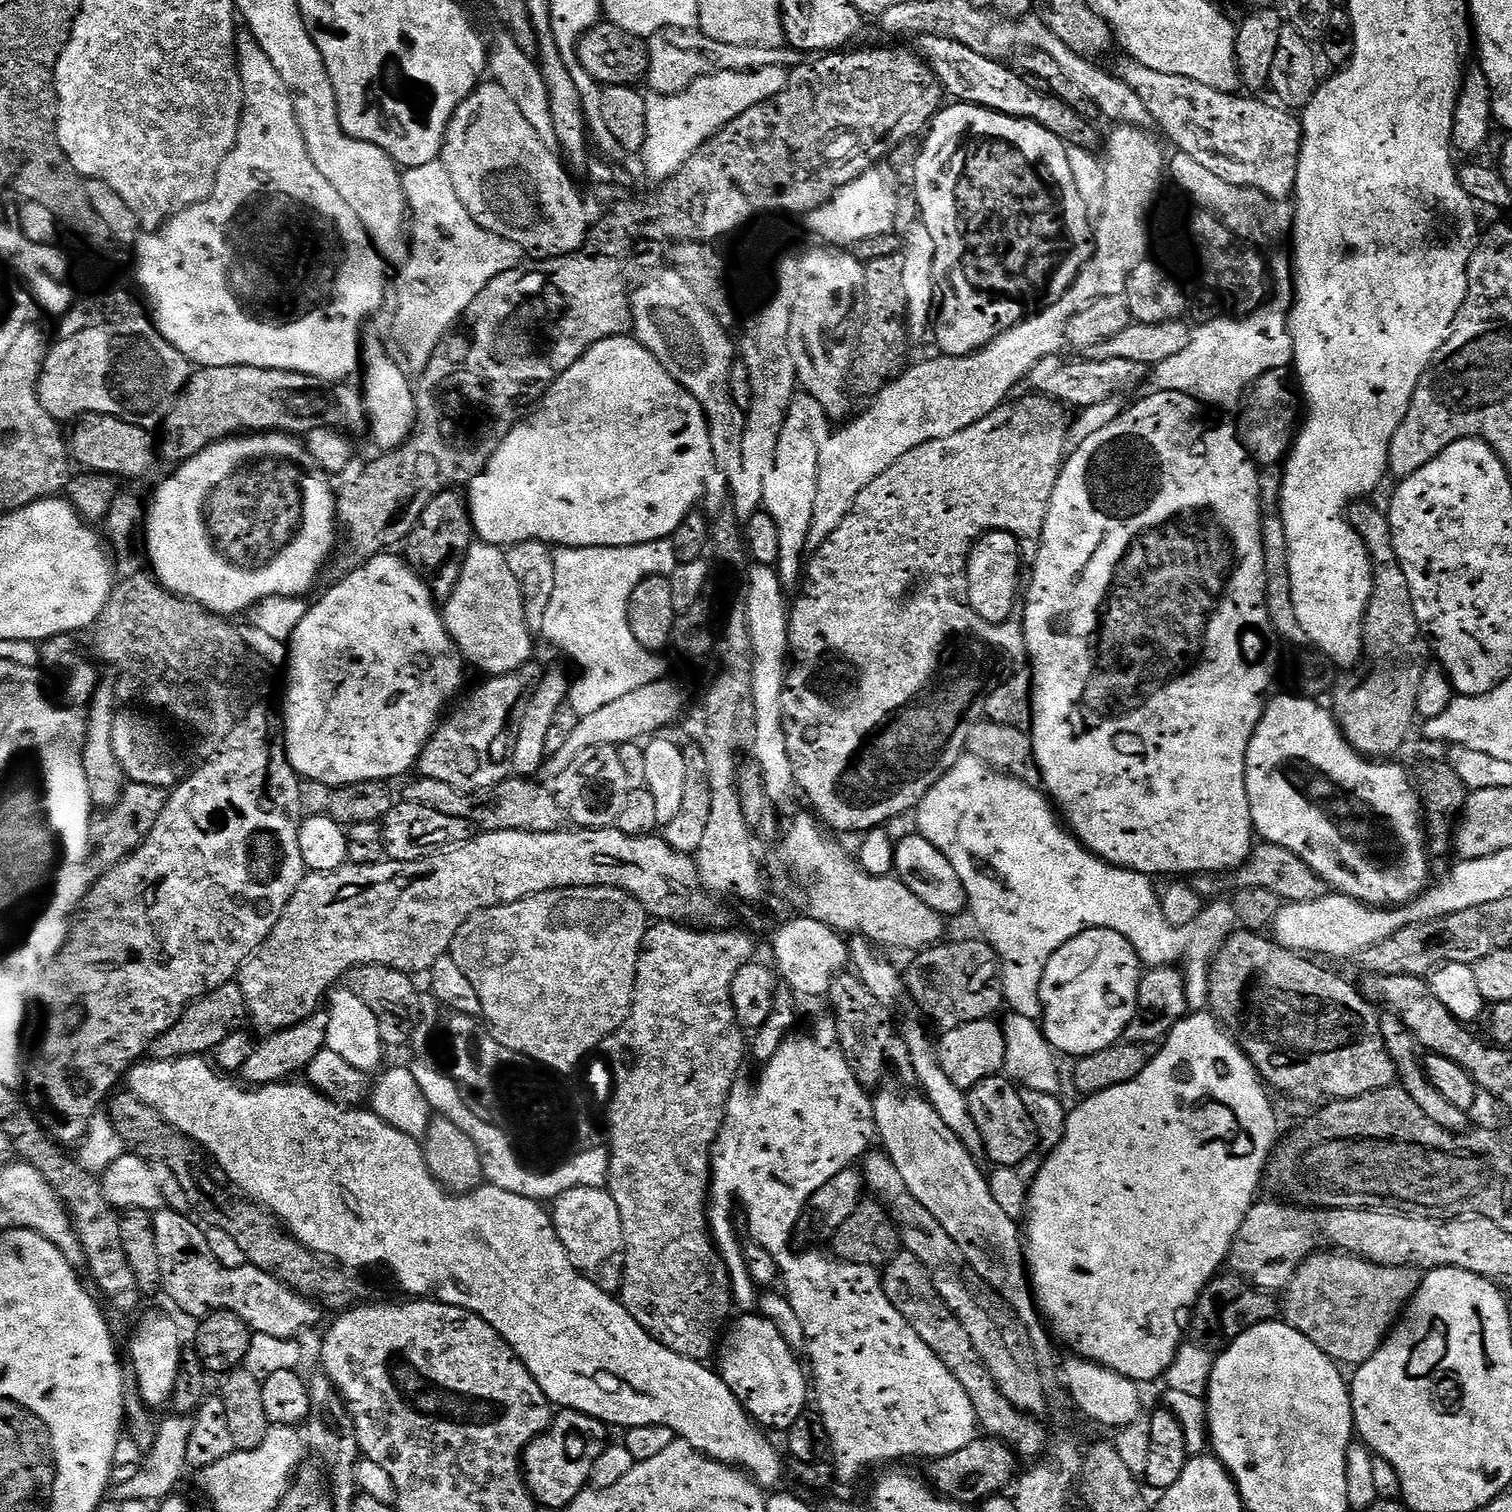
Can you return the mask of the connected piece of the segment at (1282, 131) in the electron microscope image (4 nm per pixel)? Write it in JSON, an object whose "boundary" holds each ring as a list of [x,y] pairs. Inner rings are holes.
{"boundary":[[[1123,59],[1114,67],[1115,75],[1142,98],[1146,110],[1153,115],[1155,127],[1161,128],[1177,144],[1175,147],[1179,151],[1188,154],[1223,182],[1253,188],[1272,200],[1287,200],[1293,195],[1302,124],[1291,111],[1258,100],[1262,98],[1211,89],[1181,74],[1162,74],[1134,59]]]}

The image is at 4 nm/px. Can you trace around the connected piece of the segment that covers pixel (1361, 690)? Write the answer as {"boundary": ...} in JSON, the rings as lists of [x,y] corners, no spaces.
{"boundary":[[[1356,502],[1349,507],[1346,515],[1353,528],[1359,532],[1368,547],[1369,555],[1374,565],[1374,585],[1372,587],[1372,601],[1368,604],[1368,617],[1364,620],[1364,643],[1366,645],[1366,664],[1368,673],[1364,681],[1344,700],[1344,705],[1338,711],[1340,731],[1357,751],[1369,758],[1396,758],[1404,748],[1412,727],[1418,721],[1419,690],[1423,678],[1430,671],[1430,664],[1434,656],[1430,647],[1429,637],[1426,635],[1425,625],[1416,615],[1416,602],[1412,599],[1412,591],[1404,573],[1404,567],[1396,559],[1396,542],[1387,515],[1380,512],[1372,502]]]}

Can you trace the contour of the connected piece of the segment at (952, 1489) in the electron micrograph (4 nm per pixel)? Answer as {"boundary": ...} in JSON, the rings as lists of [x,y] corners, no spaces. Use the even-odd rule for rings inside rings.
{"boundary":[[[991,1438],[972,1440],[970,1446],[966,1446],[949,1456],[933,1459],[929,1464],[932,1465],[928,1468],[929,1477],[927,1476],[927,1479],[930,1481],[931,1487],[941,1496],[955,1498],[959,1504],[965,1506],[979,1505],[981,1500],[1003,1493],[1007,1489],[1004,1487],[1008,1483],[1011,1485],[1018,1476],[1016,1453],[1007,1444]]]}

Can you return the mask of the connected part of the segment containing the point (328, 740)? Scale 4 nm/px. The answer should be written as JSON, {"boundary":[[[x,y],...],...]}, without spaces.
{"boundary":[[[381,554],[361,564],[347,573],[320,601],[309,607],[306,618],[294,630],[288,647],[286,672],[288,672],[288,693],[284,696],[284,716],[282,712],[282,739],[286,745],[288,761],[292,763],[297,776],[305,781],[343,786],[362,783],[367,780],[395,781],[396,776],[404,776],[417,767],[420,757],[433,738],[444,715],[444,707],[455,698],[464,684],[466,657],[448,633],[444,617],[429,581],[416,568],[410,566],[403,555]]]}

